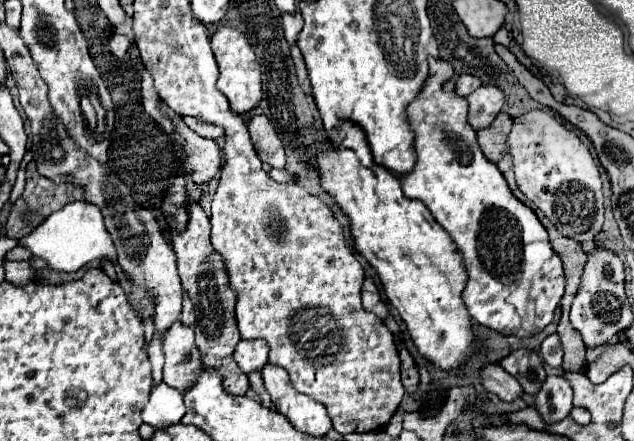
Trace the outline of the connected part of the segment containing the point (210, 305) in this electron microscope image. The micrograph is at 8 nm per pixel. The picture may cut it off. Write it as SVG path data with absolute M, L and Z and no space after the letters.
M190 206L188 232L172 230L172 248L176 252L178 274L186 294L190 296L196 310L196 346L200 350L202 366L214 368L222 376L222 386L228 394L244 396L248 390L248 376L238 368L232 354L240 340L236 326L236 292L230 288L224 258L210 244L210 220L200 206Z

